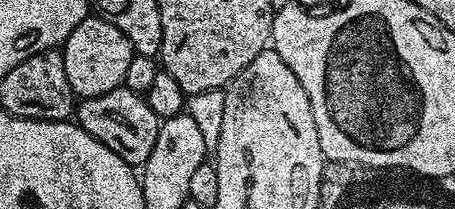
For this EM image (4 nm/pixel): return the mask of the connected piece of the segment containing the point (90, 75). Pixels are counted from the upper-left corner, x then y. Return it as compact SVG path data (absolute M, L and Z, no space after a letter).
M89 16L84 18L78 28L74 28L74 32L70 32L62 47L62 57L66 68L66 80L73 95L86 99L121 89L124 86L126 68L130 68L134 51L130 40L126 40L126 36L118 32L114 24L99 16Z

